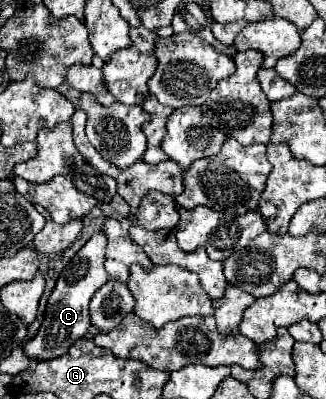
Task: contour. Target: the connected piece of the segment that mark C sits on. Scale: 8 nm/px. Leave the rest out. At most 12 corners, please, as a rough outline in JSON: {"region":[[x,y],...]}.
{"region":[[103,232],[61,272],[31,360],[53,360],[91,326],[89,300],[109,280]]}

